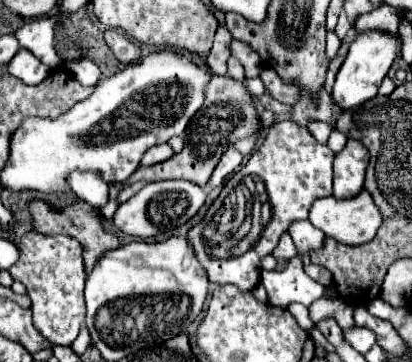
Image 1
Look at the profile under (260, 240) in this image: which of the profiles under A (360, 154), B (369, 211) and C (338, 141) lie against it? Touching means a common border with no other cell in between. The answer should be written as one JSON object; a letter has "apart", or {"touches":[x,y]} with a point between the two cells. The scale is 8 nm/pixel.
{"A":{"touches":[332,174]},"B":{"touches":[313,203]},"C":{"touches":[330,148]}}

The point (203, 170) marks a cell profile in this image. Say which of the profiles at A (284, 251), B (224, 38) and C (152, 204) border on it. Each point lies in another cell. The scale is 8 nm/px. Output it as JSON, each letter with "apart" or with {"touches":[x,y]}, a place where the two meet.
{"A":"apart","B":{"touches":[219,74]},"C":{"touches":[178,179]}}

